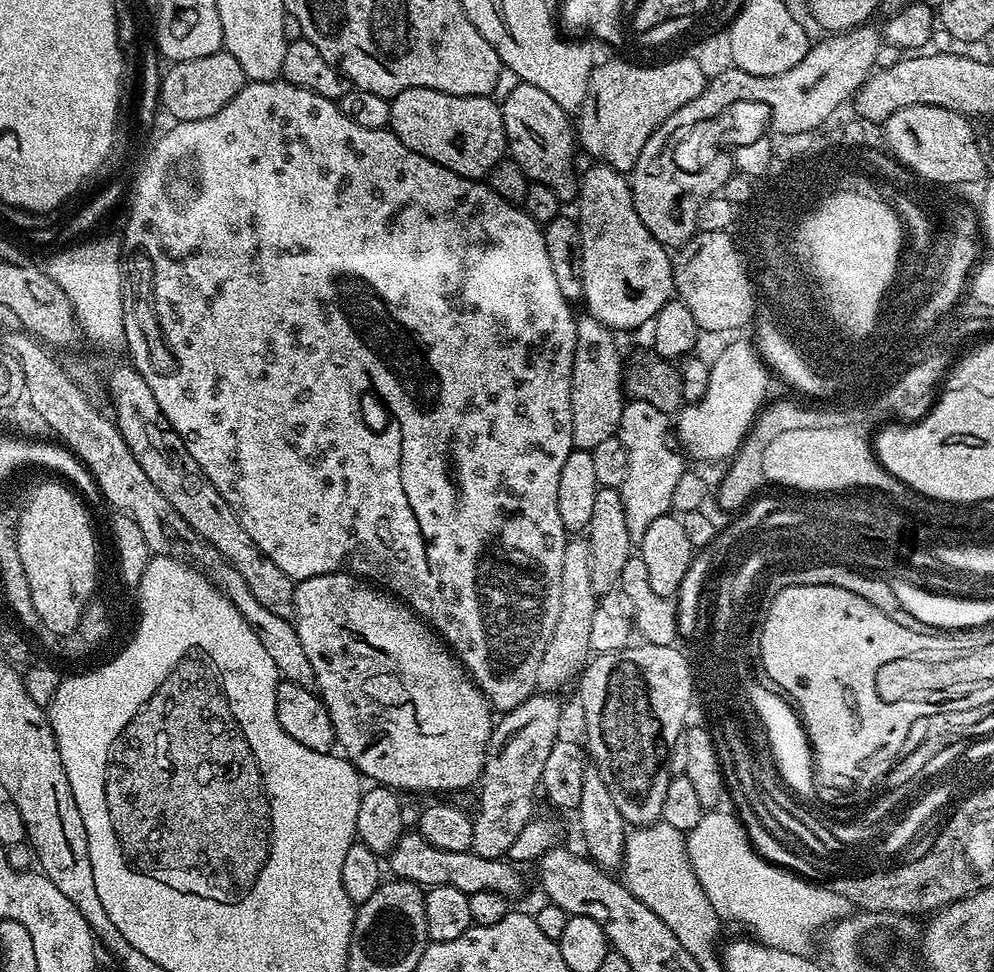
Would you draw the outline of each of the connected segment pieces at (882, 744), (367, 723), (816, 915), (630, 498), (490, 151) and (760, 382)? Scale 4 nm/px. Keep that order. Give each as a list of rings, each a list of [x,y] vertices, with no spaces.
[[[796,585],[782,589],[772,601],[766,604],[768,613],[764,616],[764,625],[760,628],[760,641],[758,647],[760,655],[765,658],[766,664],[762,667],[763,675],[766,674],[773,680],[775,687],[779,689],[785,697],[790,698],[791,703],[798,709],[798,715],[804,725],[804,731],[808,734],[808,742],[812,746],[814,757],[814,772],[824,772],[830,784],[840,784],[841,786],[866,786],[871,789],[872,776],[884,777],[887,774],[886,765],[892,756],[896,756],[896,748],[900,748],[900,740],[904,740],[904,726],[896,726],[896,704],[898,702],[916,702],[916,704],[934,704],[940,712],[940,700],[938,694],[936,698],[929,696],[898,696],[896,694],[896,659],[890,658],[884,647],[888,640],[896,640],[902,636],[901,621],[886,618],[882,610],[878,610],[875,603],[866,602],[866,598],[853,596],[850,590],[842,590],[838,586],[818,586],[818,585]]]
[[[344,570],[331,572],[325,576],[311,576],[308,580],[299,581],[296,584],[292,611],[298,638],[302,638],[306,658],[310,658],[310,666],[316,675],[318,695],[330,714],[332,729],[336,731],[335,743],[344,747],[343,755],[355,766],[361,777],[369,776],[377,785],[387,786],[393,790],[401,790],[400,788],[468,788],[475,780],[477,783],[481,779],[486,745],[494,727],[494,716],[491,716],[493,713],[480,689],[476,687],[467,671],[458,663],[457,657],[449,651],[445,641],[428,621],[417,616],[403,600],[395,595]]]
[[[705,811],[698,826],[694,826],[691,832],[687,833],[686,841],[688,859],[691,860],[697,880],[721,921],[741,920],[742,923],[749,924],[757,932],[755,935],[766,946],[803,956],[809,951],[807,949],[808,943],[811,942],[812,935],[816,931],[819,933],[844,916],[853,915],[853,906],[845,904],[846,898],[840,899],[840,896],[834,896],[819,883],[818,885],[811,884],[813,882],[811,879],[797,876],[795,872],[788,872],[775,863],[764,859],[752,847],[748,833],[745,832],[745,827],[739,819],[731,811],[728,811],[729,813],[720,811]]]
[[[633,399],[627,401],[616,436],[625,446],[629,458],[629,474],[619,485],[619,490],[623,508],[626,509],[627,529],[633,543],[638,544],[650,523],[671,511],[675,487],[686,471],[686,464],[682,460],[683,455],[677,449],[672,450],[668,444],[670,420],[667,413],[658,410],[652,403]]]
[[[429,88],[402,90],[402,94],[391,97],[388,128],[414,154],[422,154],[422,158],[430,158],[430,162],[438,162],[438,166],[446,166],[446,170],[454,170],[454,174],[467,180],[483,181],[508,152],[504,113],[492,96],[455,96]]]
[[[747,339],[726,345],[716,365],[715,362],[711,365],[704,396],[696,403],[685,403],[675,417],[674,436],[680,439],[679,447],[696,460],[722,460],[725,457],[726,460],[733,457],[769,399],[768,376],[769,367]]]

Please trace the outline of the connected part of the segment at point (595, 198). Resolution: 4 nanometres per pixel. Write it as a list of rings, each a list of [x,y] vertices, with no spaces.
[[[599,162],[591,165],[588,173],[583,173],[578,184],[578,205],[580,204],[580,257],[582,258],[582,286],[584,287],[583,307],[587,315],[593,316],[608,328],[617,333],[627,328],[640,328],[656,319],[658,310],[673,299],[676,283],[672,277],[672,256],[669,249],[659,244],[642,226],[642,218],[638,218],[638,210],[634,210],[632,185],[629,177],[623,172],[616,172],[608,164]]]

